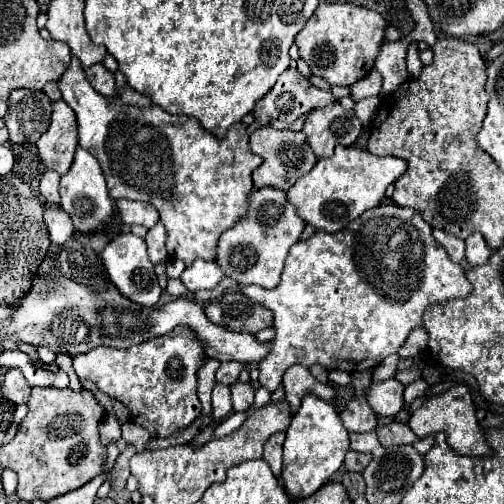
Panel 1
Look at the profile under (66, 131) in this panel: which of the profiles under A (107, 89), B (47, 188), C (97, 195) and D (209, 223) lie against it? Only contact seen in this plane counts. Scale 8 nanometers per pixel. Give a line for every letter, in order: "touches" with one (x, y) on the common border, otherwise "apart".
A: apart
B: touches (54, 170)
C: touches (72, 162)
D: touches (75, 118)

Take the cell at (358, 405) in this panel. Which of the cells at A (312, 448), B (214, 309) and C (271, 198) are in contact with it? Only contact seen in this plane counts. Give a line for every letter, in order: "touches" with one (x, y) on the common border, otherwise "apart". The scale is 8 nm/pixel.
A: touches (343, 423)
B: apart
C: apart

